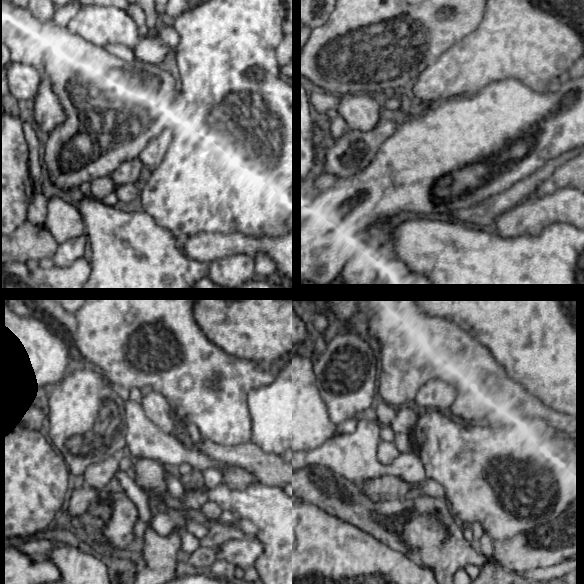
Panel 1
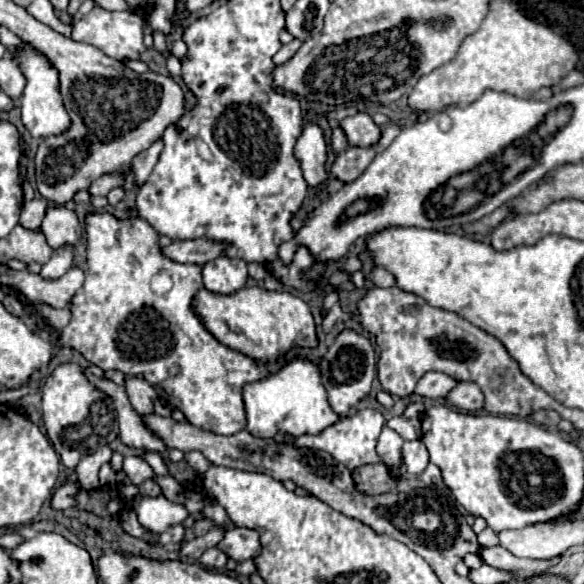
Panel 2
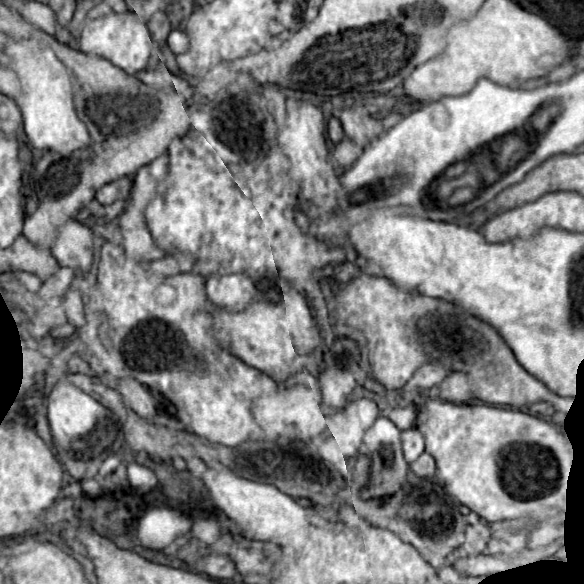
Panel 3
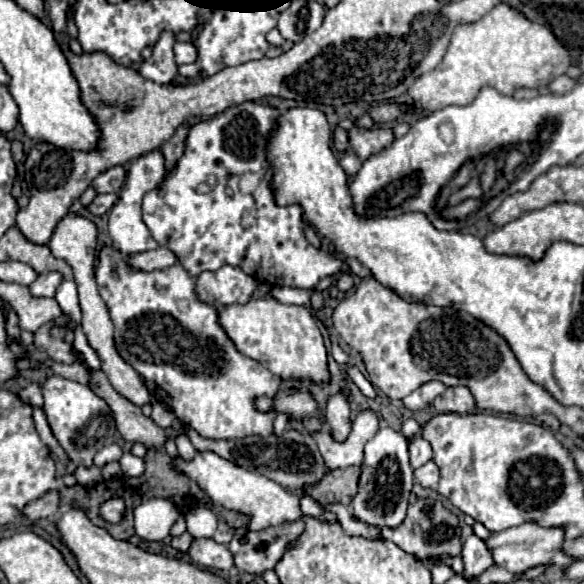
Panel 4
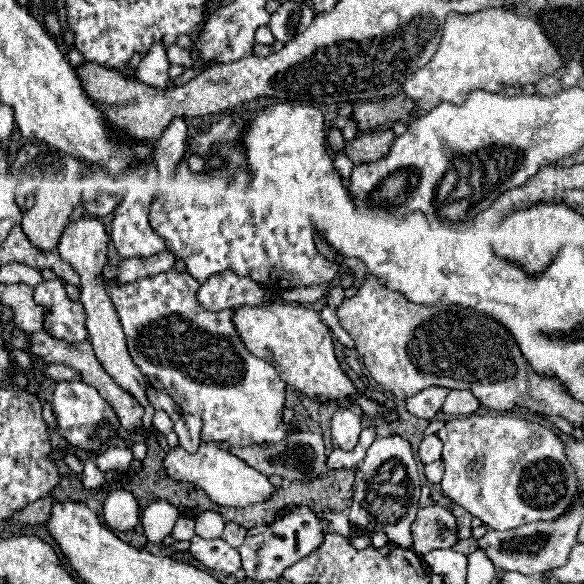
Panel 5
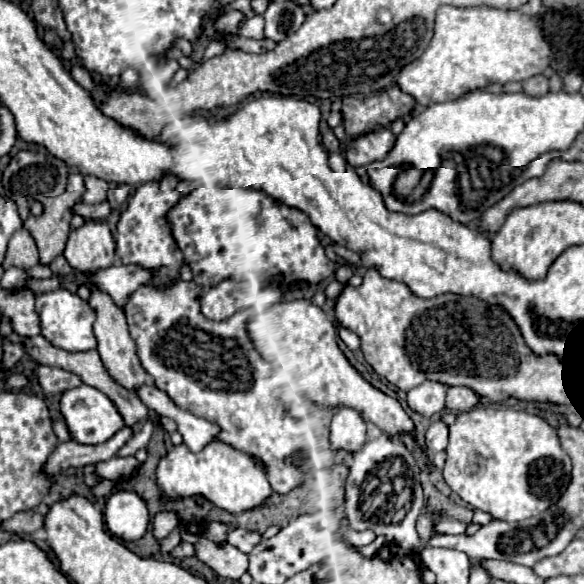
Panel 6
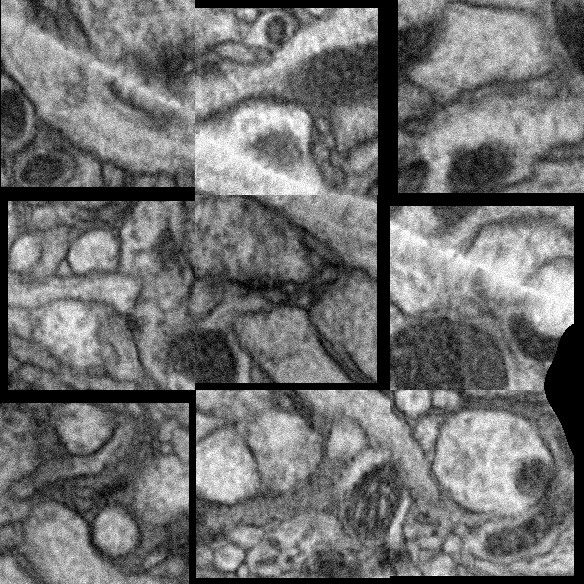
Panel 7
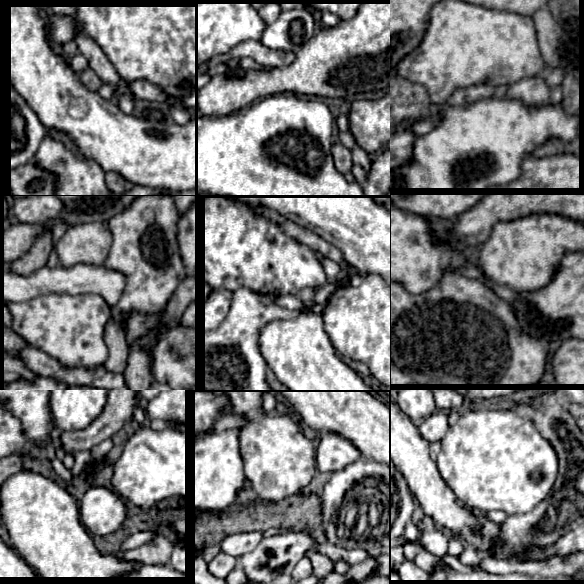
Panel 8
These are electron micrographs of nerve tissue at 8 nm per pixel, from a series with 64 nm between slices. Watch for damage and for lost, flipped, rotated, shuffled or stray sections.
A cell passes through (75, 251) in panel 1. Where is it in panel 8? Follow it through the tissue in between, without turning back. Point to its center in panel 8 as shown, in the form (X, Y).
(69, 327)

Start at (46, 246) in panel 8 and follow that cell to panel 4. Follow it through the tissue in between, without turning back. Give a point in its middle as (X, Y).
(393, 26)

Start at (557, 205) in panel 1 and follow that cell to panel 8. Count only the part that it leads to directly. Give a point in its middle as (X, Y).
(524, 253)

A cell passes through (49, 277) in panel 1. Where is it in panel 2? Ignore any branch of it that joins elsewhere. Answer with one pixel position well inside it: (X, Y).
(58, 294)

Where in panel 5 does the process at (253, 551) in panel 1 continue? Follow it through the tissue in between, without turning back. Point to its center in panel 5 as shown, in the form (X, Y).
(266, 557)

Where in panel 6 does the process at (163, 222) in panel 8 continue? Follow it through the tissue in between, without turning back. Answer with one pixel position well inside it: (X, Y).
(143, 238)

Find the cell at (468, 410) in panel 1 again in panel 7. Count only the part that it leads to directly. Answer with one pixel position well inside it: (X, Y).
(450, 401)

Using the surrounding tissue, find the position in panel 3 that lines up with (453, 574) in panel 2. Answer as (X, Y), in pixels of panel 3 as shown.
(448, 564)

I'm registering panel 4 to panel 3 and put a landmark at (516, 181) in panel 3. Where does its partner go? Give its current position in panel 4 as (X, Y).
(521, 191)

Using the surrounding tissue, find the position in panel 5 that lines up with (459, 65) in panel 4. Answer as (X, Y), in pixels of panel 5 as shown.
(452, 64)

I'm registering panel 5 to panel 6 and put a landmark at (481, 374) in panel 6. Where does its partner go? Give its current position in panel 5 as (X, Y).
(479, 381)

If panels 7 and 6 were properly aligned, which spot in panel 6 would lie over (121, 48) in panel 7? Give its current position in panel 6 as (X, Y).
(120, 65)

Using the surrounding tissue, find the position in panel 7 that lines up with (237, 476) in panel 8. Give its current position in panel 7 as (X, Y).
(246, 471)

